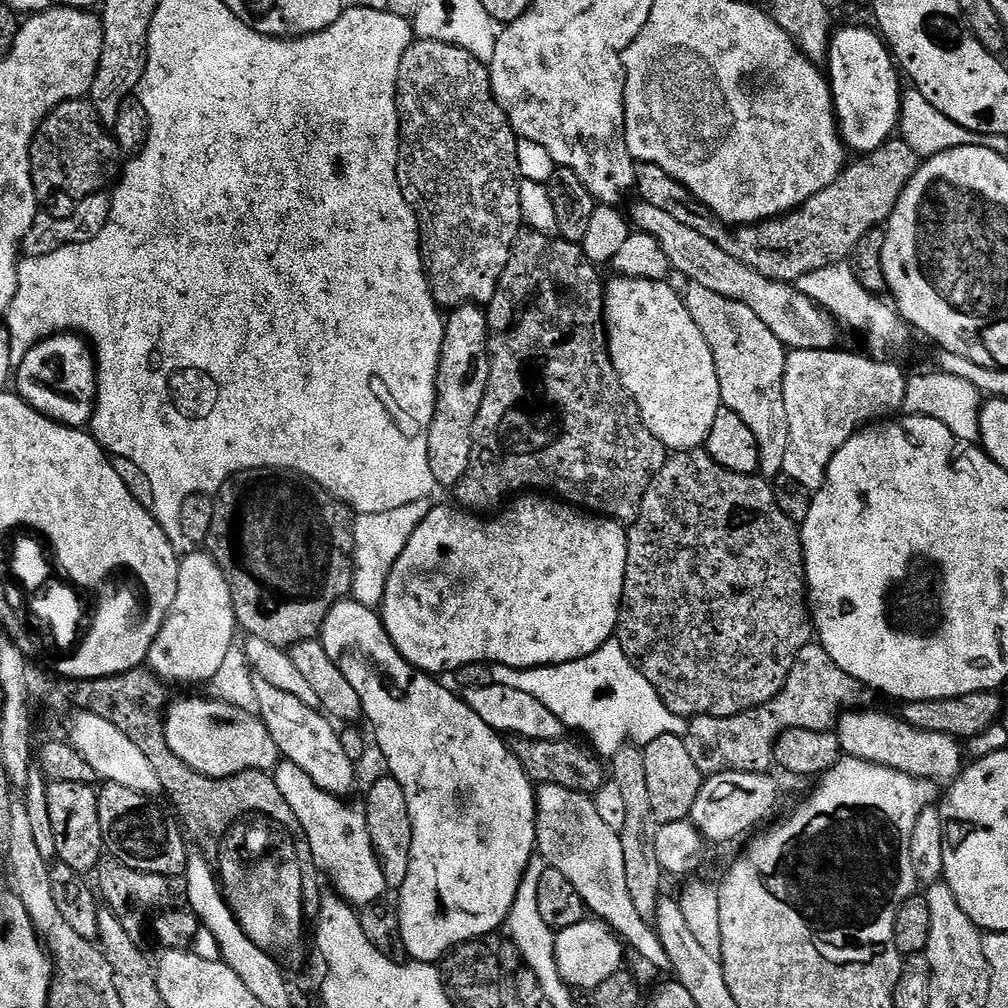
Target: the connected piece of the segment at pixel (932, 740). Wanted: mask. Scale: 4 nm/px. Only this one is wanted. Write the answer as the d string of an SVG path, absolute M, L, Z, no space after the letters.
M864 710L845 711L834 725L836 737L840 739L840 751L845 757L882 764L933 782L951 782L960 775L965 760L956 745L959 744L957 737L927 732L888 712L860 711Z

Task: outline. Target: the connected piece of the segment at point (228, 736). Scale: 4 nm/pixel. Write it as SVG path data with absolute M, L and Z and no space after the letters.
M219 698L180 700L170 708L162 720L165 745L183 764L203 776L227 780L239 772L272 770L281 763L278 746L259 715L246 713Z

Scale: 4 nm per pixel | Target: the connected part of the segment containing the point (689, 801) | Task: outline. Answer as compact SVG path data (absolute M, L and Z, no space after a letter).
M680 734L654 738L654 742L643 745L647 803L652 803L652 816L657 825L678 823L691 813L706 776L694 764L688 751L685 737Z

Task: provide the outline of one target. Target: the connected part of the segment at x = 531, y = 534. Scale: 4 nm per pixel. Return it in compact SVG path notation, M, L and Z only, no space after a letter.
M524 494L519 497L520 500L513 508L505 510L501 516L496 516L493 520L479 520L479 515L473 514L468 510L461 510L459 507L438 508L432 506L420 525L413 531L412 537L406 542L399 556L395 557L392 570L387 573L387 584L385 586L384 600L380 605L378 612L384 623L384 630L387 632L389 639L392 640L394 647L400 651L400 655L408 661L414 668L429 674L441 674L440 672L451 673L453 670L466 666L467 664L487 664L495 666L504 664L507 668L546 668L549 664L565 664L566 662L574 662L578 658L586 658L590 654L594 654L594 650L598 650L604 645L605 640L613 639L614 633L617 631L620 622L620 605L624 594L624 571L628 565L628 538L629 533L626 531L625 525L621 521L611 519L607 516L599 514L589 514L587 511L581 510L579 507L573 506L571 503L565 502L559 498L553 498L548 494Z

